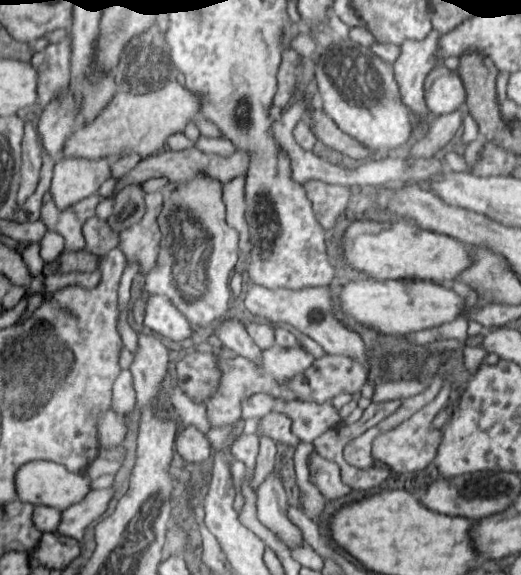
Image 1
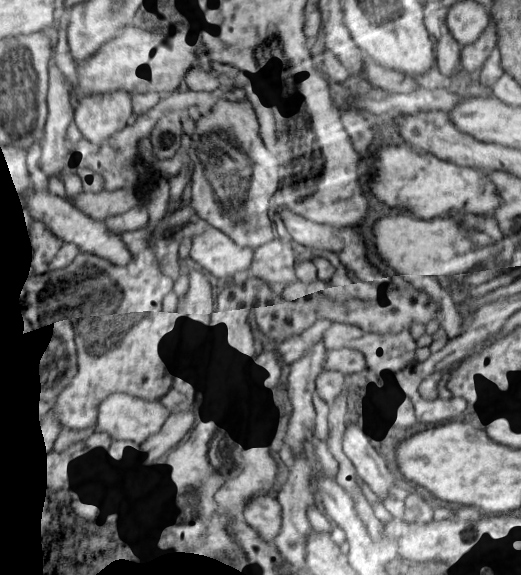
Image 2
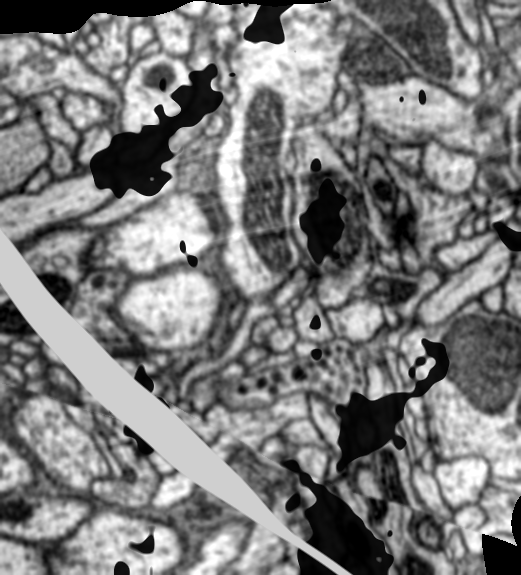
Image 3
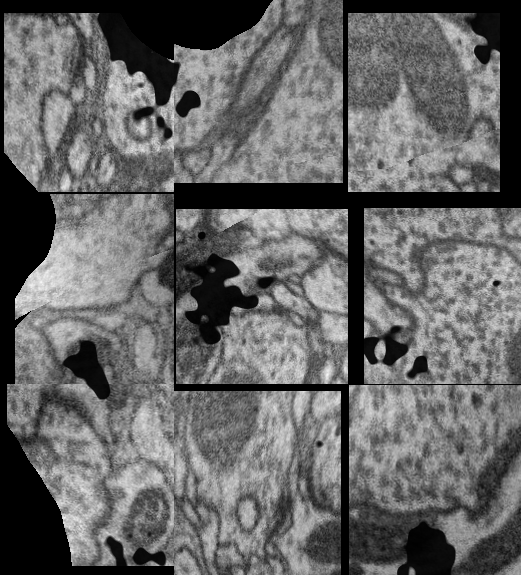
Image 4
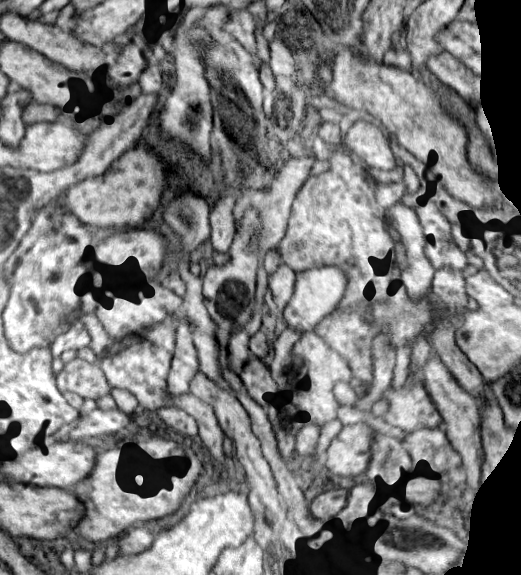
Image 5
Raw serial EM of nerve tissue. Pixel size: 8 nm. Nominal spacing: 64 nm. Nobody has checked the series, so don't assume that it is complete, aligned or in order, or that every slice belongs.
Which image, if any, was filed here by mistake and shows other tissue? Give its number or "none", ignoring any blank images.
4

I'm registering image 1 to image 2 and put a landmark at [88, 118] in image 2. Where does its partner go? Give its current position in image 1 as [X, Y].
[56, 188]

